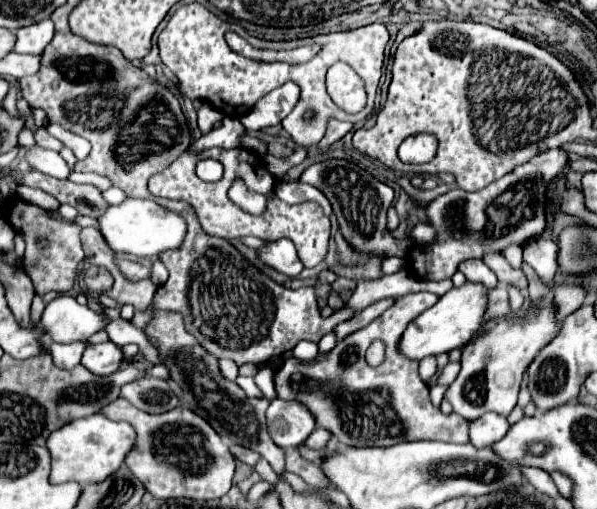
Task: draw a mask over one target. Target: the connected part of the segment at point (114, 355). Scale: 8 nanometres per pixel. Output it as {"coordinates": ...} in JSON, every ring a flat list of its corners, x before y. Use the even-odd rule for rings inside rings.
{"coordinates":[[101,342,101,344,87,346,83,352,83,360,81,360,81,364,97,376,107,376,107,374,117,372,121,362,123,362,123,352,113,342]]}

